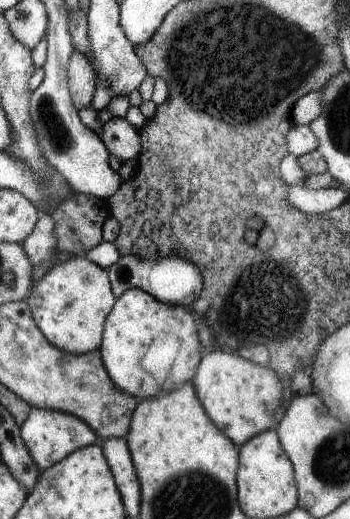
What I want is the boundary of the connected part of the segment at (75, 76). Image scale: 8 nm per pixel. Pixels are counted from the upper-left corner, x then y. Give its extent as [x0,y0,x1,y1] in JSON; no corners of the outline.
[67,50,97,108]

